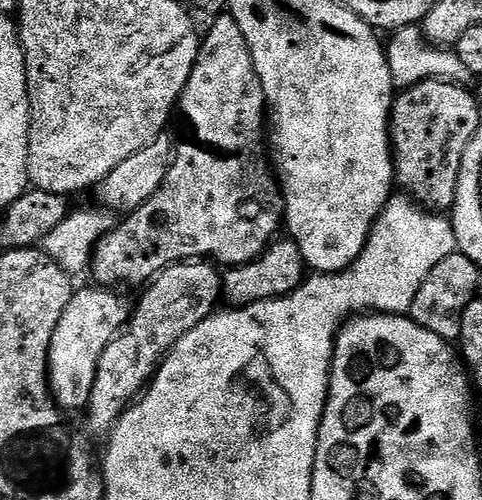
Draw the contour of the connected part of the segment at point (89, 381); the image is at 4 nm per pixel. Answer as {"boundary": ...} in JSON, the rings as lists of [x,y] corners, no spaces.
{"boundary":[[[91,286],[73,291],[70,298],[70,306],[62,310],[62,318],[58,318],[58,330],[54,330],[54,338],[50,342],[48,351],[48,378],[52,385],[52,396],[56,404],[64,409],[65,413],[83,413],[90,402],[90,394],[94,390],[94,378],[98,370],[98,362],[102,358],[102,350],[114,342],[114,338],[120,335],[128,327],[128,321],[134,311],[133,305],[128,304],[124,296],[119,296],[116,290],[108,286]]]}

